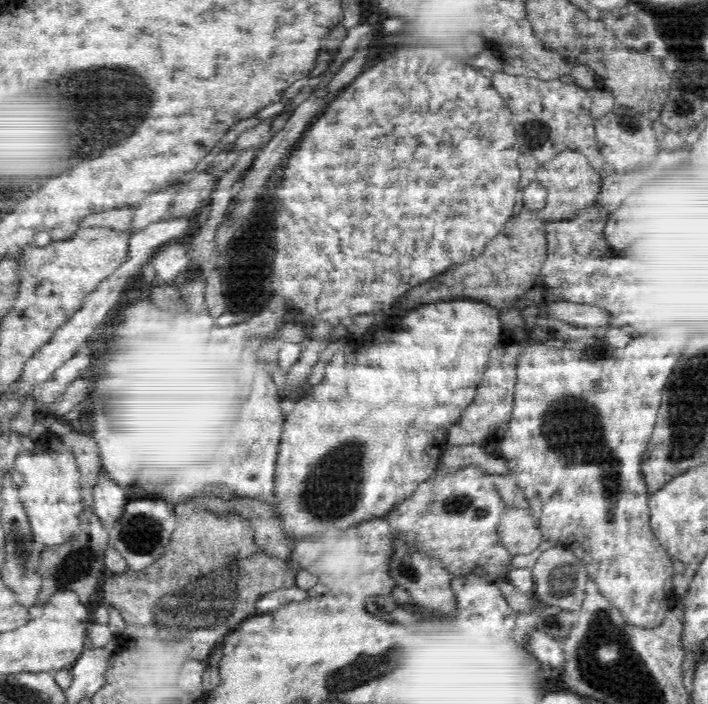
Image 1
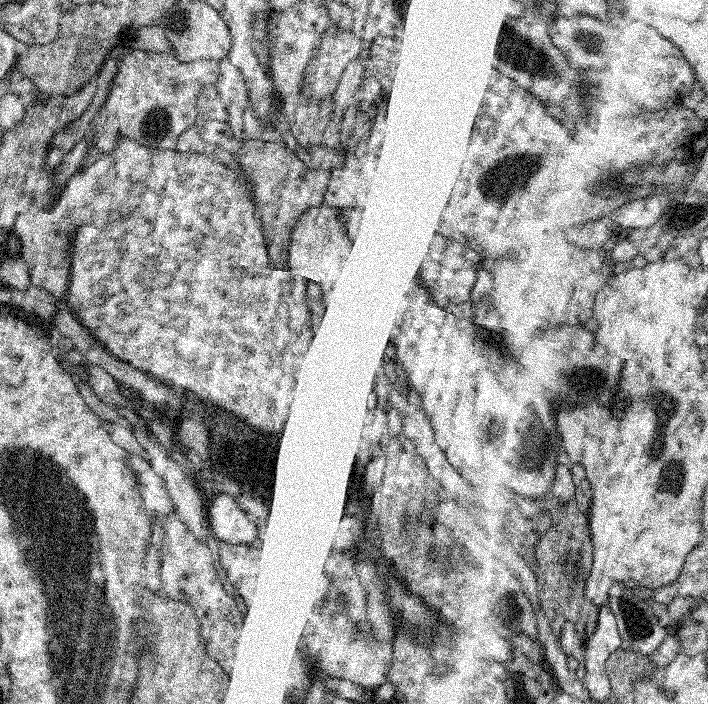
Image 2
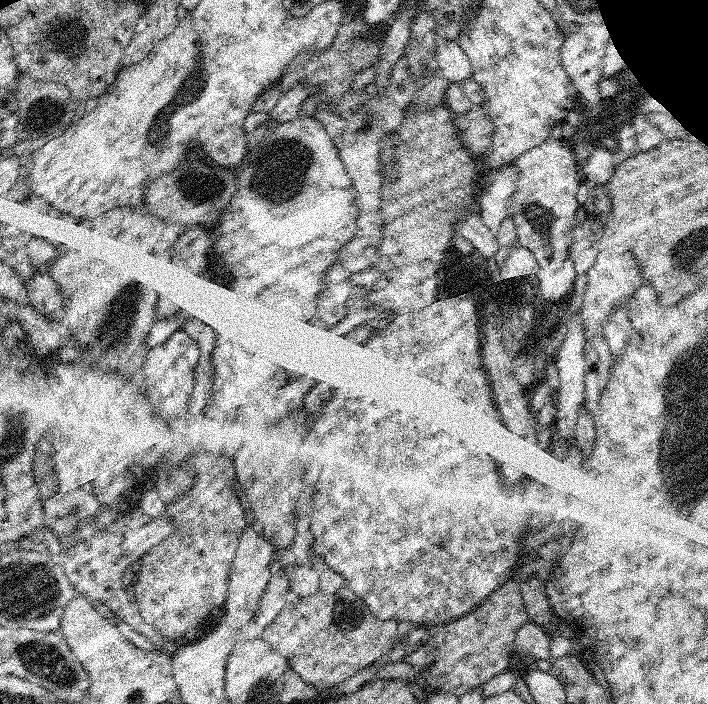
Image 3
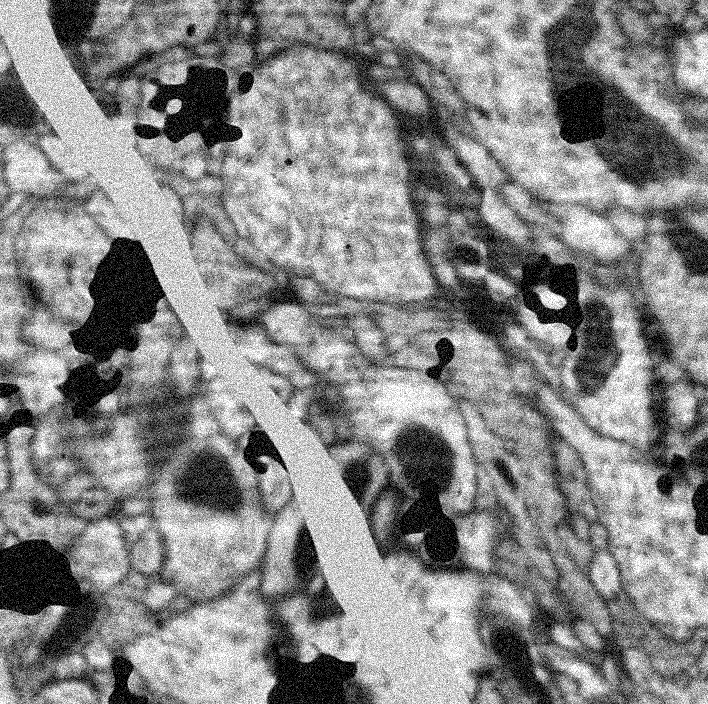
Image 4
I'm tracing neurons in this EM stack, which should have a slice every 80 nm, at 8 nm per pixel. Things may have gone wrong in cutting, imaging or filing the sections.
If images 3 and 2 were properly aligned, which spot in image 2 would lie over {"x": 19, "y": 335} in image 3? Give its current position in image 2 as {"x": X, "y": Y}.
{"x": 604, "y": 186}

